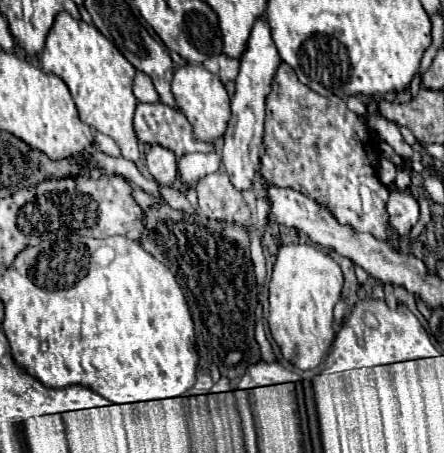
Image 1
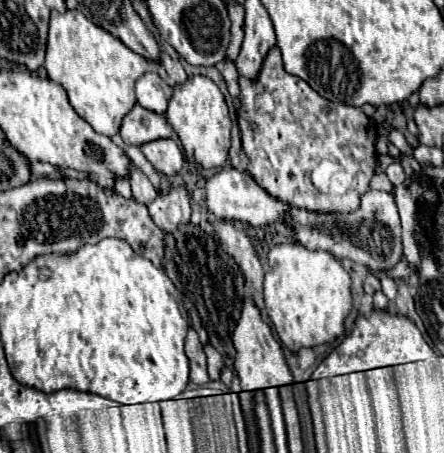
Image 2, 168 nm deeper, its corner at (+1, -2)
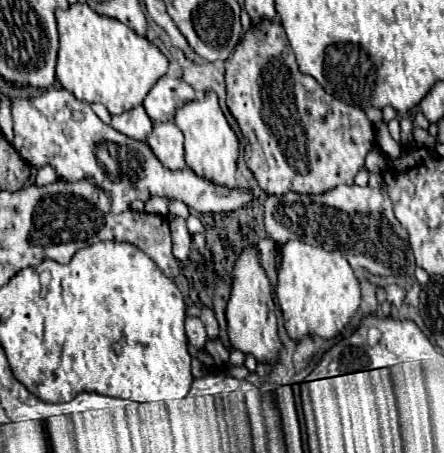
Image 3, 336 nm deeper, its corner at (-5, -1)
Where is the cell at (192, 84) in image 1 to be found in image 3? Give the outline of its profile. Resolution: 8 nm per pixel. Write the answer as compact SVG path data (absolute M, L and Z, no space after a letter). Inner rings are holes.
M206 90L204 98L186 102L176 110L176 126L184 134L186 164L202 178L208 178L222 186L236 186L236 158L238 158L238 136L230 128L214 90Z

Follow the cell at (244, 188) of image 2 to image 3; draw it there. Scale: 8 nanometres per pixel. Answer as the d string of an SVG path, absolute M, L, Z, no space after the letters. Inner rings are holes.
M48 88L42 96L36 98L14 98L12 100L12 118L14 118L14 148L20 156L42 168L50 164L62 180L78 182L88 178L98 188L108 192L112 198L112 210L122 212L130 206L132 200L146 202L148 196L158 194L172 200L182 200L188 208L200 214L222 214L234 212L254 202L254 194L244 186L220 186L212 180L198 178L194 170L168 170L152 154L146 142L136 142L112 126L106 126L94 110L76 100L64 88Z

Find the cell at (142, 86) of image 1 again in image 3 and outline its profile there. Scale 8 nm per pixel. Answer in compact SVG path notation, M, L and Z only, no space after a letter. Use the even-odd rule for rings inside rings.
M162 76L144 98L144 108L154 122L168 122L174 120L176 108L194 98L194 88L182 78Z

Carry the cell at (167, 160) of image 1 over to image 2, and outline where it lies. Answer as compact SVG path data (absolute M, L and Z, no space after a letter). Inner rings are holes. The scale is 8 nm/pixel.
M174 139L150 141L150 143L142 145L140 149L146 155L146 159L156 167L156 171L162 175L172 177L184 165L184 155L182 155L182 151Z

